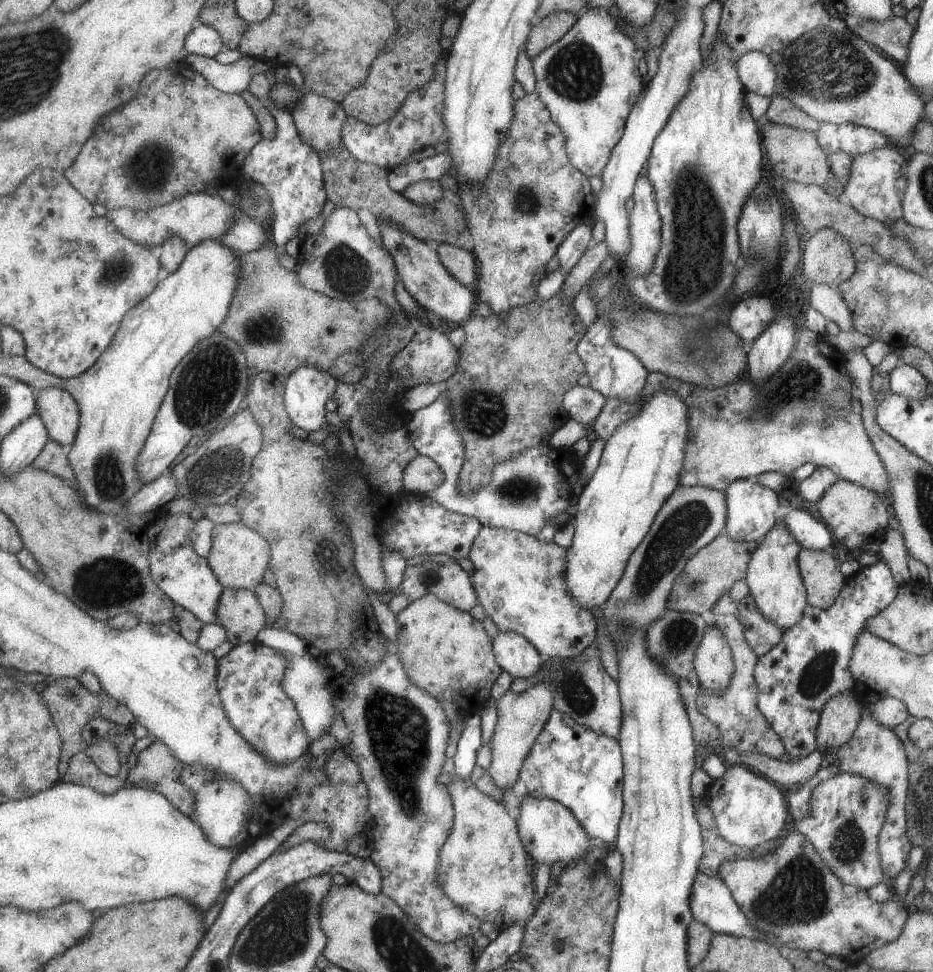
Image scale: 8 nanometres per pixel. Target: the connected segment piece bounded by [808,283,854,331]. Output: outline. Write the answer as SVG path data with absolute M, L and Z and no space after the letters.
M823 283L813 284L808 304L827 321L833 321L841 331L854 330L851 314L837 288Z

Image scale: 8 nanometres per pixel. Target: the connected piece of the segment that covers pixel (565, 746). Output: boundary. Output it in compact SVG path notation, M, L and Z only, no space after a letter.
M554 709L531 744L529 754L522 760L518 779L523 782L527 794L531 797L551 799L570 809L578 823L591 836L591 840L609 848L618 834L618 823L622 816L621 752L617 744L618 741L611 737L577 724L570 716Z

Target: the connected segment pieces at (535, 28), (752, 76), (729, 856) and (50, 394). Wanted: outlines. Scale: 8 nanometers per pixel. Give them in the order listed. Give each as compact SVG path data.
M558 12L538 20L531 28L528 41L524 44L526 55L530 60L562 38L575 24L571 12Z
M749 51L736 60L739 80L749 92L773 96L776 70L769 57L759 51Z
M703 794L695 805L695 812L698 813L701 825L703 849L698 866L699 872L705 873L707 876L715 875L717 877L718 868L722 862L760 857L776 849L782 842L785 831L779 833L774 839L769 839L766 843L758 844L753 848L740 847L727 842L718 832L715 814L708 802L706 794Z
M63 387L44 388L38 398L38 413L46 424L50 438L73 445L82 418L75 397Z

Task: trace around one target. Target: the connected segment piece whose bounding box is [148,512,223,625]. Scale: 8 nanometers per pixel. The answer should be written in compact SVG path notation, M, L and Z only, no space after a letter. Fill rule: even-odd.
M180 512L167 514L157 522L159 531L148 552L150 573L154 583L170 597L174 604L179 604L194 614L203 625L215 623L215 607L223 588L207 560L199 557L192 547L191 530L195 521L188 513Z

